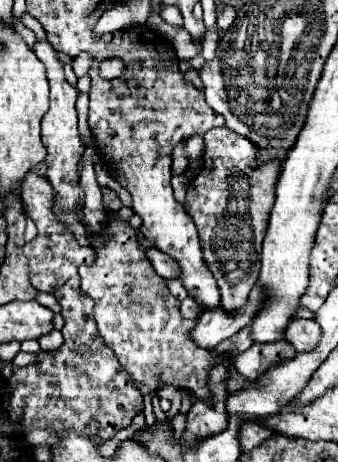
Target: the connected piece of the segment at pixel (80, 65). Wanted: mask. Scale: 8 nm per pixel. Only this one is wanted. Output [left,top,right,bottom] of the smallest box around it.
[71,54,91,78]

